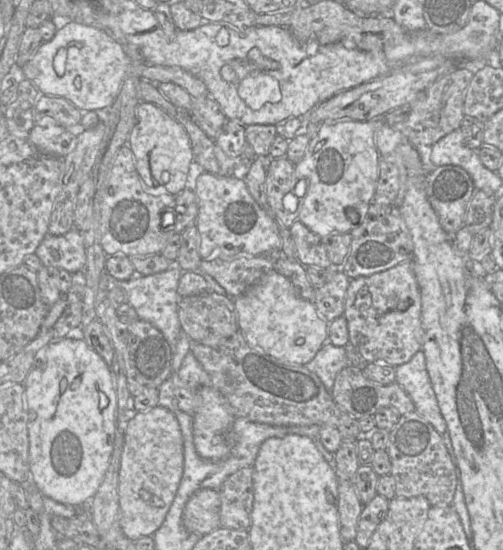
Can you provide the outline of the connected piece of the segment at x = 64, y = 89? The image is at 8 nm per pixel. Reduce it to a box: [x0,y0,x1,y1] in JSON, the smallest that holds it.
[18,17,209,112]

